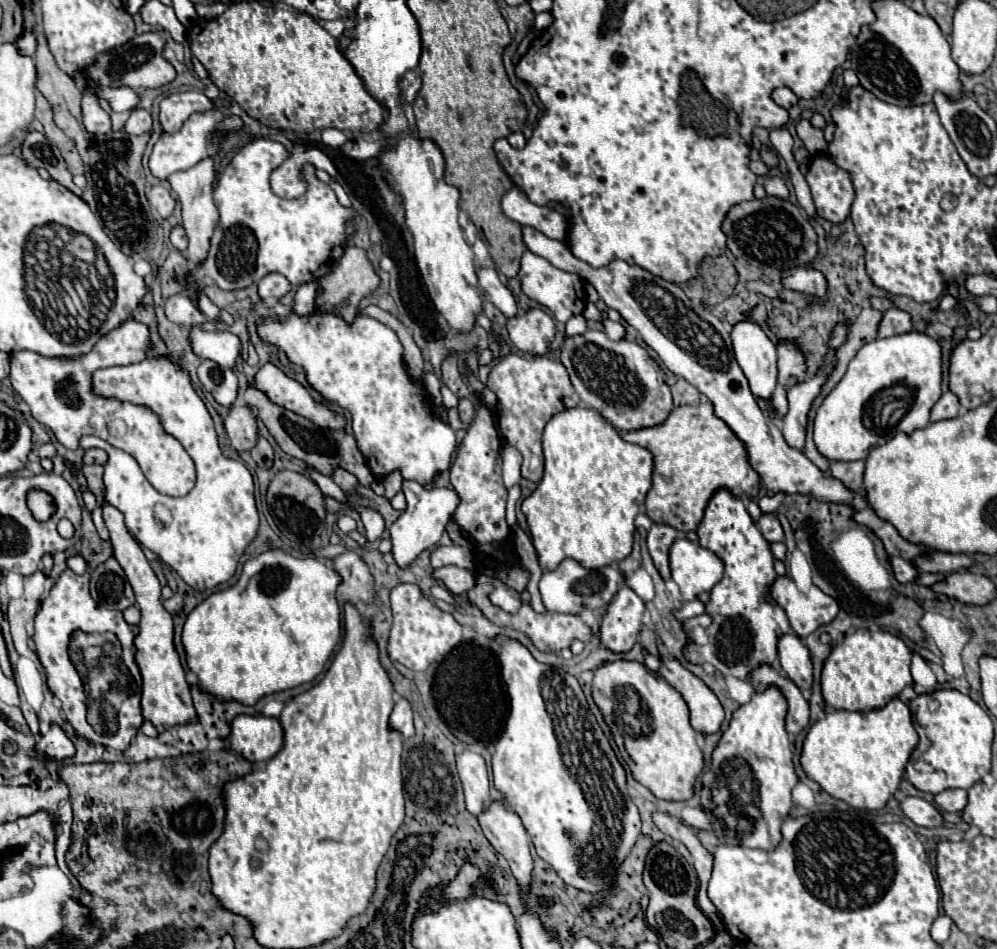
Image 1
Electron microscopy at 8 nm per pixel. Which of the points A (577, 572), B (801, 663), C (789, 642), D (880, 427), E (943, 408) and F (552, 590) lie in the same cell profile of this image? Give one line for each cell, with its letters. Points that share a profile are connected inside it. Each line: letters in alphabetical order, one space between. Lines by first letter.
A F
B C
D
E

